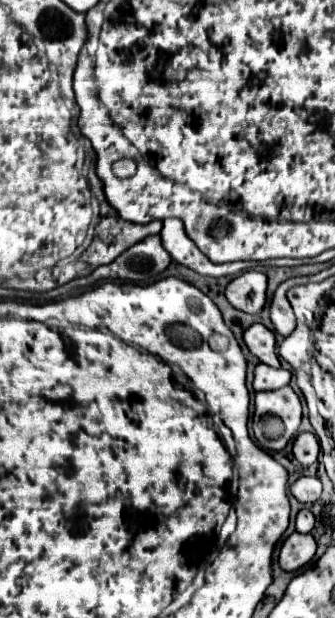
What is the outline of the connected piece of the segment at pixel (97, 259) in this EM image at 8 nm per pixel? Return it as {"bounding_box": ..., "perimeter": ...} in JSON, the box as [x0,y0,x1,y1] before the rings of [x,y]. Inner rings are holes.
{"bounding_box":[76,168,162,272],"perimeter":[[[94,168],[89,170],[87,179],[90,188],[92,188],[93,193],[97,196],[100,202],[100,220],[98,224],[96,224],[96,232],[94,232],[94,240],[92,240],[92,244],[90,244],[78,258],[76,258],[76,262],[86,262],[88,268],[90,268],[90,272],[92,272],[92,270],[94,270],[96,266],[100,266],[100,264],[110,264],[116,256],[120,256],[122,250],[130,248],[132,244],[136,244],[136,242],[142,240],[144,236],[158,234],[162,228],[162,221],[154,220],[148,224],[130,224],[130,222],[122,220],[116,210],[108,204],[105,195],[103,195],[102,181],[96,175]]]}

